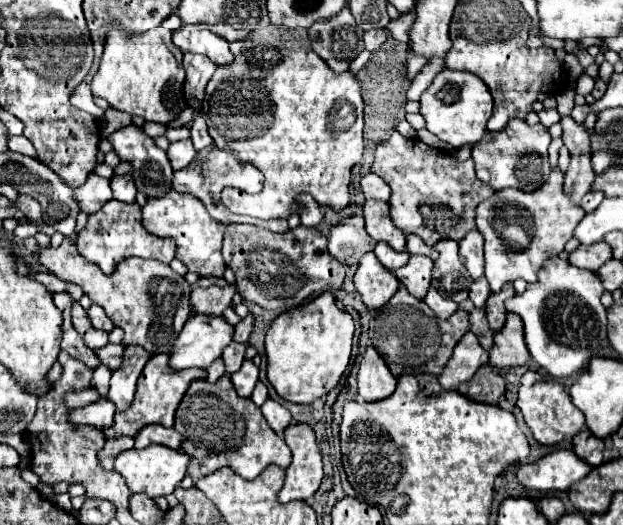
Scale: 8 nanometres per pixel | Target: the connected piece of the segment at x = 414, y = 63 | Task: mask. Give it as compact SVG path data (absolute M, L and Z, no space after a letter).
M408 48L406 60L408 60L408 76L410 76L410 78L414 78L414 76L420 72L420 68L428 62L424 56L414 56L414 52L410 52L410 48Z

